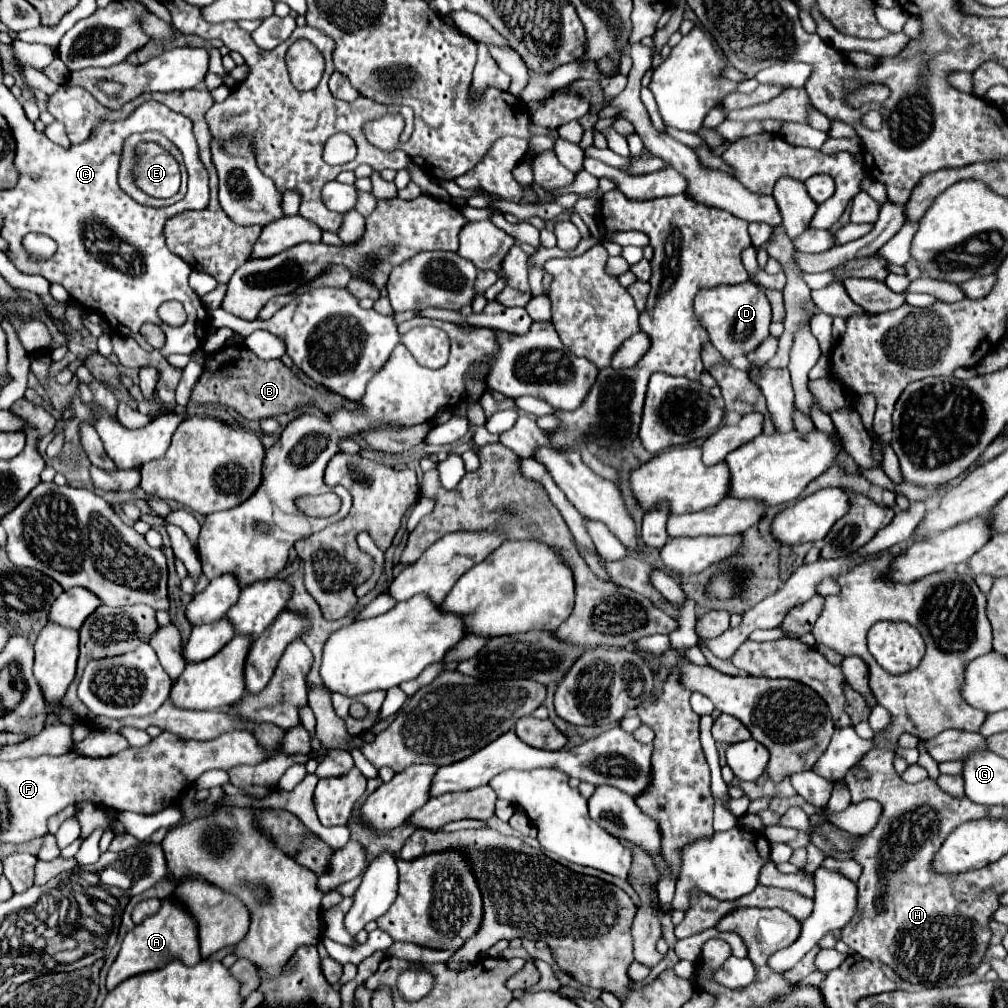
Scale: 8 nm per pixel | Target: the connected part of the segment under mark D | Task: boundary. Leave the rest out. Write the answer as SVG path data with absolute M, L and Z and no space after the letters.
M744 281L740 285L722 285L714 289L702 289L694 301L696 315L700 323L710 333L712 345L730 361L736 355L748 355L767 338L761 338L761 332L768 332L768 322L772 317L772 307L764 289L754 285L752 281Z

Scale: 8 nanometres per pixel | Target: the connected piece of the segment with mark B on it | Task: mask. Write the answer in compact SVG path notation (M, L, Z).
M230 345L206 357L204 371L200 379L196 381L196 385L192 387L190 401L200 403L200 405L202 403L228 405L228 407L234 407L246 419L276 417L276 415L282 415L294 409L296 405L306 405L306 403L318 405L318 409L322 409L324 413L332 413L340 407L352 409L352 401L342 399L340 395L332 395L328 391L324 395L324 389L312 389L304 385L298 379L298 375L294 375L280 359L262 361L244 345L242 347Z

